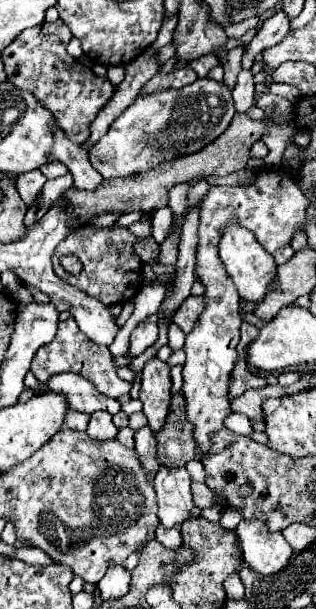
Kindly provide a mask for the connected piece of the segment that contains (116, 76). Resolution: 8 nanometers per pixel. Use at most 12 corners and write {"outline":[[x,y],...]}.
{"outline":[[108,66],[107,78],[118,86],[125,78],[124,66]]}

